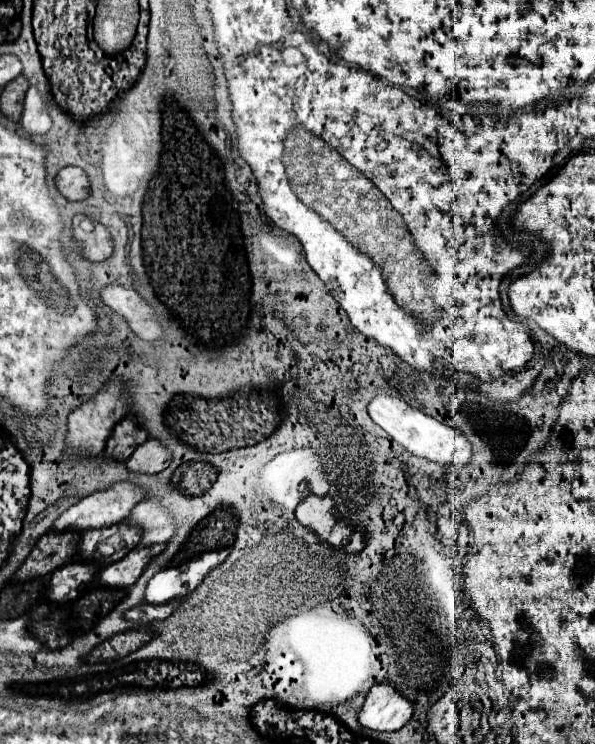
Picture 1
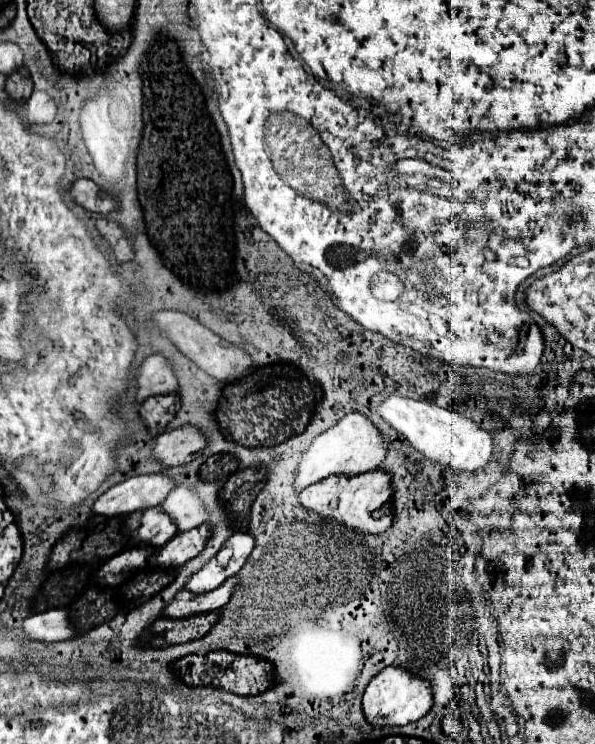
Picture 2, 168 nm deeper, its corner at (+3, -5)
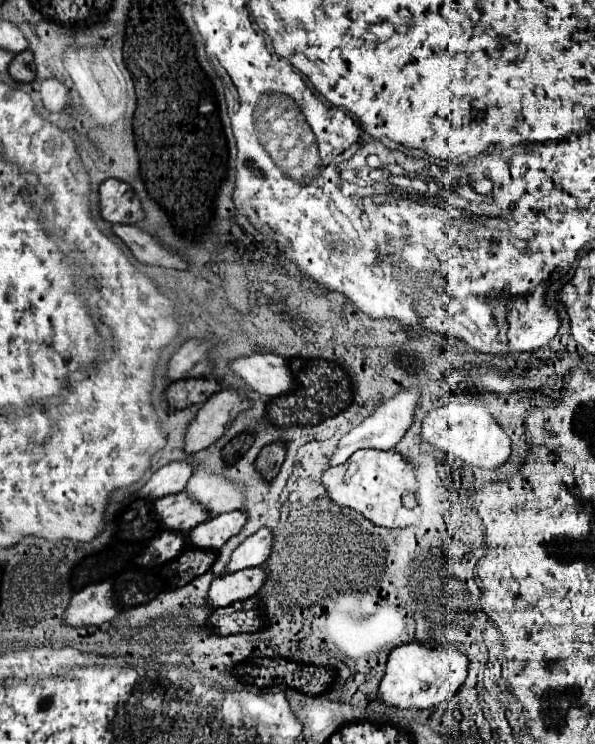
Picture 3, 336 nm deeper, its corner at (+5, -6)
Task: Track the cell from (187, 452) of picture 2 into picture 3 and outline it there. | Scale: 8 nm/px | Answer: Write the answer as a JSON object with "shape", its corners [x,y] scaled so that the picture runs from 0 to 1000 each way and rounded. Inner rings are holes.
{"shape":[[[376,524],[346,538],[309,583],[309,608],[326,610],[353,602],[387,575],[393,559],[417,548],[417,538],[393,524]]]}

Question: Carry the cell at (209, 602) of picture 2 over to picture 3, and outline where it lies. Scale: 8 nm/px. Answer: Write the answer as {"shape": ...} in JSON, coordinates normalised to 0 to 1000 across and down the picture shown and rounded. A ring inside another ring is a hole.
{"shape":[[[413,763],[387,774],[370,774],[353,785],[346,812],[353,817],[370,817],[400,806],[417,806],[434,796],[440,780],[444,780],[440,763]]]}

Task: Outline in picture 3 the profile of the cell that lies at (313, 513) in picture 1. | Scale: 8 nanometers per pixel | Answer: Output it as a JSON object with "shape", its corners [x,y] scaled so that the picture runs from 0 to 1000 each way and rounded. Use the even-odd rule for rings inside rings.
{"shape":[[[602,605],[575,626],[551,629],[541,637],[541,653],[551,661],[551,669],[568,677],[598,685],[615,699],[632,707],[649,710],[679,710],[696,704],[706,696],[699,683],[682,683],[676,664],[696,653],[696,626],[686,624],[669,608],[635,608],[635,605]]]}

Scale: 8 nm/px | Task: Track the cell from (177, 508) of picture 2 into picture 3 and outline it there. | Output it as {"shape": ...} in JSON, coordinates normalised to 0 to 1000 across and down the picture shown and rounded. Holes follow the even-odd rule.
{"shape":[[[329,634],[316,645],[316,653],[309,659],[323,672],[339,677],[350,688],[350,694],[366,694],[376,688],[400,685],[407,677],[407,661],[403,653],[360,637]]]}

